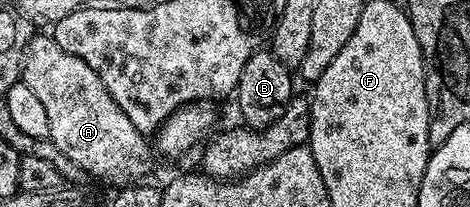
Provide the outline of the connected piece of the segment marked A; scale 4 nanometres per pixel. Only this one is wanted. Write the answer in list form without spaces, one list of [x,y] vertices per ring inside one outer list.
[[[32,34],[23,56],[21,81],[44,105],[49,119],[50,138],[61,153],[78,165],[88,176],[96,175],[122,189],[148,178],[153,147],[148,136],[125,117],[121,105],[109,97],[101,77],[73,53],[65,53],[50,35]]]

